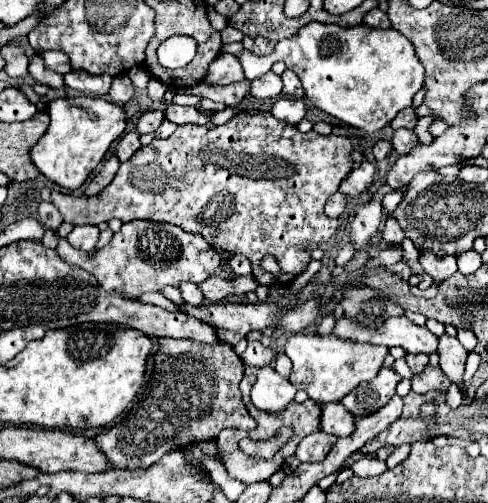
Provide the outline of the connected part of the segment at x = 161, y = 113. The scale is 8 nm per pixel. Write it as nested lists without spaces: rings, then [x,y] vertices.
[[[151,110],[151,112],[145,112],[139,122],[137,122],[137,130],[139,134],[145,134],[145,132],[155,132],[159,128],[159,124],[163,122],[165,118],[165,110]]]

